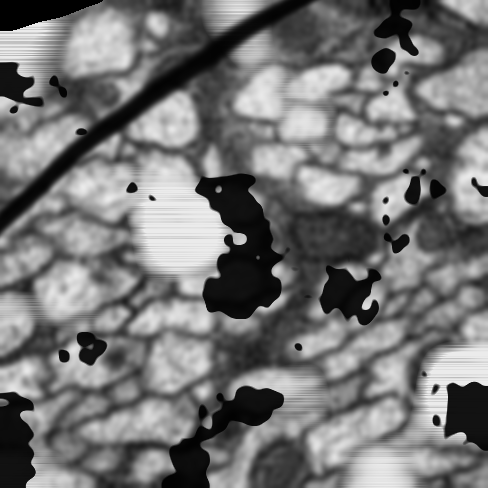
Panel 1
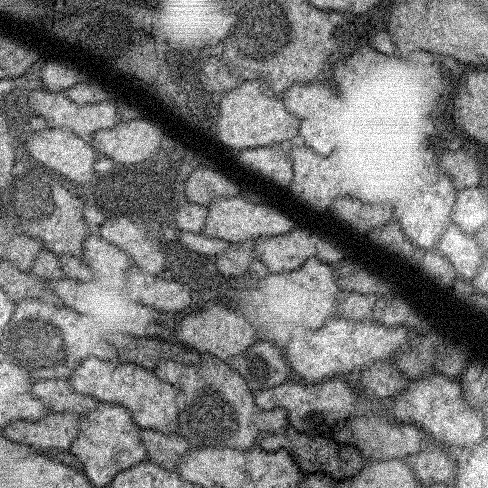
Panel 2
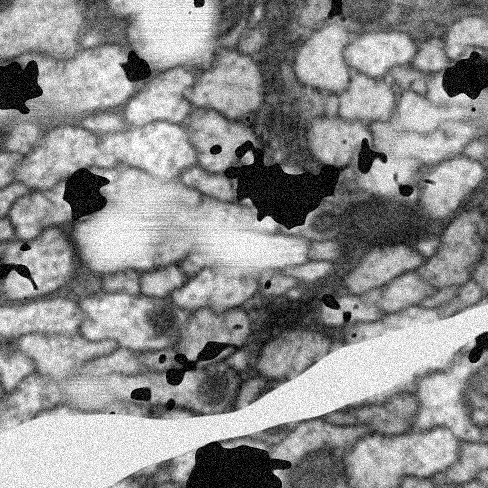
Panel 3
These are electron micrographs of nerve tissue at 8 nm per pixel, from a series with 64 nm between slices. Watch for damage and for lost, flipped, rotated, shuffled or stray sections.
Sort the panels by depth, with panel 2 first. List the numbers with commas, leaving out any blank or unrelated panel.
2, 1, 3

